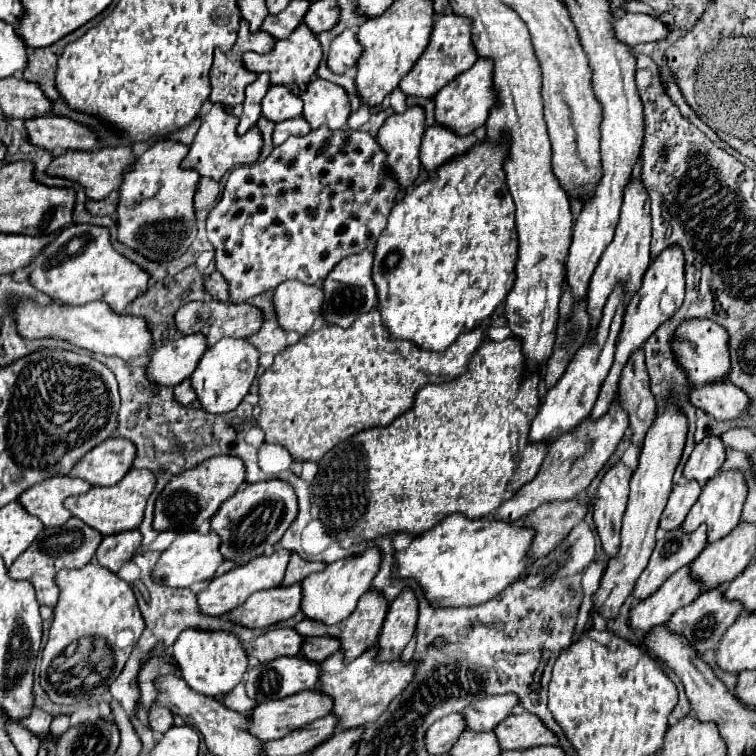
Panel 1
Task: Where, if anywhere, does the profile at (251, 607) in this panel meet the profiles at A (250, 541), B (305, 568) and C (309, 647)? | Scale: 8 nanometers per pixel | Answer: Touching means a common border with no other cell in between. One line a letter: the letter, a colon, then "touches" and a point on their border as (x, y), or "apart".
A: apart
B: touches (290, 584)
C: apart

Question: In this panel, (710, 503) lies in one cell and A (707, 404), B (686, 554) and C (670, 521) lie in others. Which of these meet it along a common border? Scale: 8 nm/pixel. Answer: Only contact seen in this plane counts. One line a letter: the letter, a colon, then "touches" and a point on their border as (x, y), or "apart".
A: apart
B: touches (696, 528)
C: touches (693, 505)

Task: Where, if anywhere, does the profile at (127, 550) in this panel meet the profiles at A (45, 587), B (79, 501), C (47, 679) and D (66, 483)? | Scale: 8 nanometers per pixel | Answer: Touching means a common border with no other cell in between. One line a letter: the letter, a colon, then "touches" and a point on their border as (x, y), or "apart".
A: touches (97, 547)
B: touches (120, 532)
C: touches (104, 566)
D: apart

